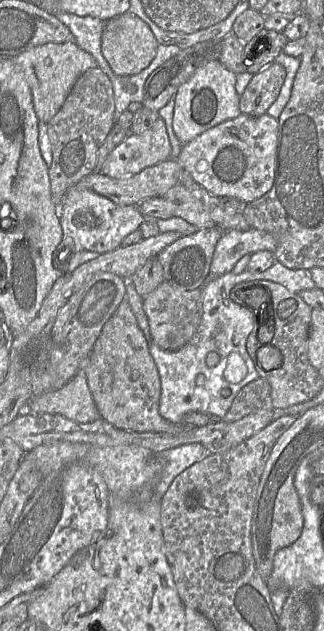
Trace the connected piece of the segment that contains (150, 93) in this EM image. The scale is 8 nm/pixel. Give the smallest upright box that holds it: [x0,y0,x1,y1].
[127,41,221,113]

